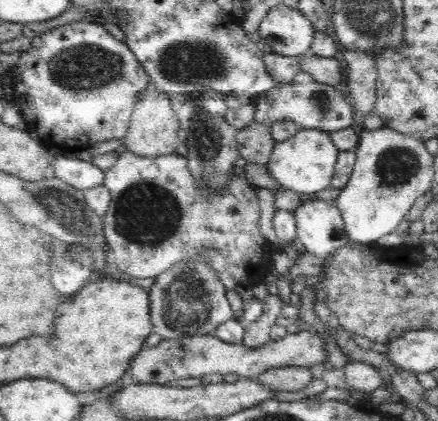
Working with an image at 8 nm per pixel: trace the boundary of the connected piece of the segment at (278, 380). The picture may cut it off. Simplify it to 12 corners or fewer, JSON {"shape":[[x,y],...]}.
{"shape":[[309,366],[269,368],[259,381],[277,391],[302,391]]}

